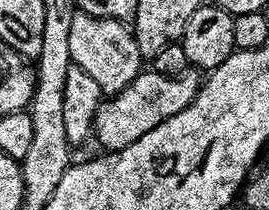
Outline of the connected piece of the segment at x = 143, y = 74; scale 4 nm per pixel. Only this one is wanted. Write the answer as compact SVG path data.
M142 69L122 91L108 96L98 105L93 117L95 139L102 143L105 151L118 151L131 145L131 141L143 137L143 133L167 121L167 117L175 117L179 109L187 109L187 105L191 105L191 101L199 93L202 82L202 72L197 69L186 69L174 75Z

